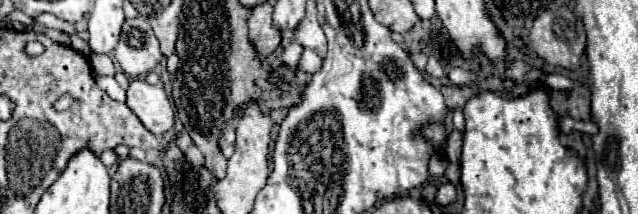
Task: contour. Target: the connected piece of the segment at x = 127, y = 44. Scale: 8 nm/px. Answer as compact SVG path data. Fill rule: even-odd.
M126 19L114 57L130 77L146 75L164 59L152 27L144 19Z

